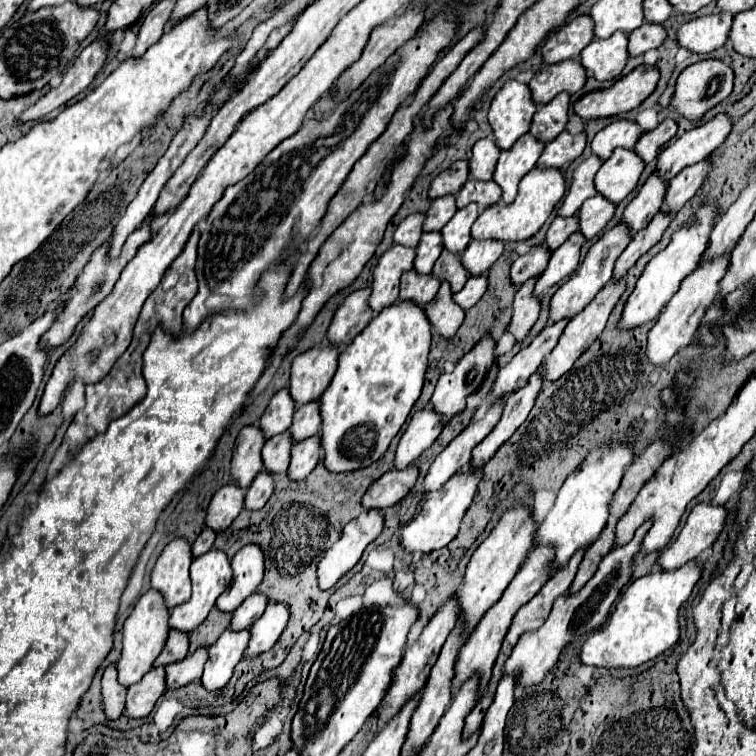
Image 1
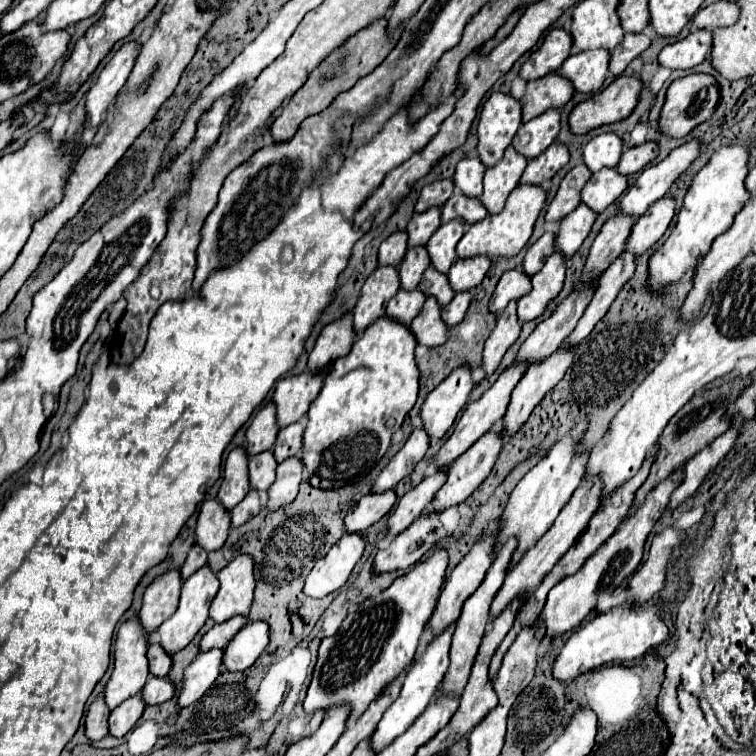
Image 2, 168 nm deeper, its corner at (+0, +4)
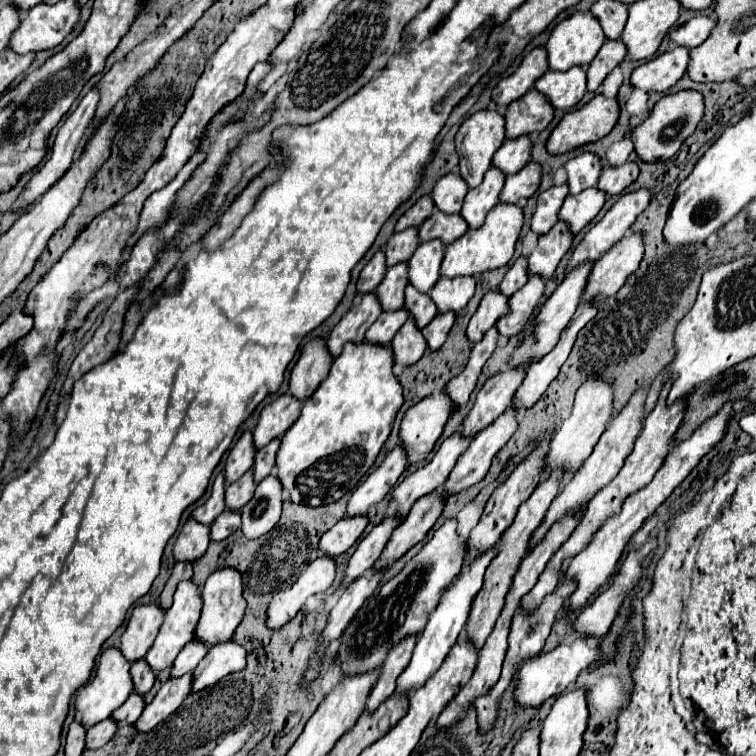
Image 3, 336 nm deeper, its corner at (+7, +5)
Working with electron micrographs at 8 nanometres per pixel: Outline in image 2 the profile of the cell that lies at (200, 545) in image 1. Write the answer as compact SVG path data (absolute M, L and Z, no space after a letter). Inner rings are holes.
M195 543L195 545L191 547L191 551L189 551L183 567L181 567L181 577L187 579L187 577L193 575L199 567L203 567L205 563L207 563L207 551L205 551L201 545Z

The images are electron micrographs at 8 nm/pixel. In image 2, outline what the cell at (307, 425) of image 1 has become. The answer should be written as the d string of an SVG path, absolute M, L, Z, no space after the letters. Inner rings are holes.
M301 421L291 423L289 427L279 431L275 447L273 447L273 453L275 453L277 461L283 461L287 457L293 457L293 455L301 453L301 449L303 449L303 431L305 431L305 425Z

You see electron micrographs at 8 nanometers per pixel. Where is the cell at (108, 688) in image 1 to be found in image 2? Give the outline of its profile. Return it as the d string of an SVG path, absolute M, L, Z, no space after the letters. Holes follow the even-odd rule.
M101 693L89 707L87 711L87 719L85 719L85 731L87 731L87 737L91 743L103 739L109 731L109 715L111 715L111 709L107 707L105 703L105 695Z

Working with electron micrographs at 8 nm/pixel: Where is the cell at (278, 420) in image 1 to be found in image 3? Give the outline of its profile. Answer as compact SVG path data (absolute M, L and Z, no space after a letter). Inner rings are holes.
M244 432L242 438L234 444L234 448L228 454L226 468L224 468L226 484L236 482L236 478L240 478L244 472L248 472L252 468L254 454L256 454L256 450L252 446L252 434L250 432Z

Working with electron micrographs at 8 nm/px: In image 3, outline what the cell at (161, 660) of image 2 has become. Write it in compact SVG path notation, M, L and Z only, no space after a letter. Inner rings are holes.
M144 660L132 664L130 676L132 676L132 682L134 682L134 692L140 694L140 696L144 696L152 688L154 678L156 678L156 676L152 676L152 670Z

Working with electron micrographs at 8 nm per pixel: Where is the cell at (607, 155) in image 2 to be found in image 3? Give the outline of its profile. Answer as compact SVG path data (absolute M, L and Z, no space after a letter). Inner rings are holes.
M580 154L566 162L566 174L568 174L568 194L580 194L586 188L596 186L598 176L602 172L602 160L596 154Z

